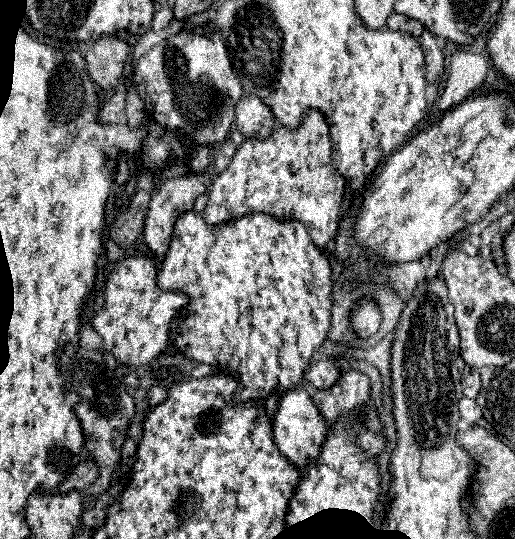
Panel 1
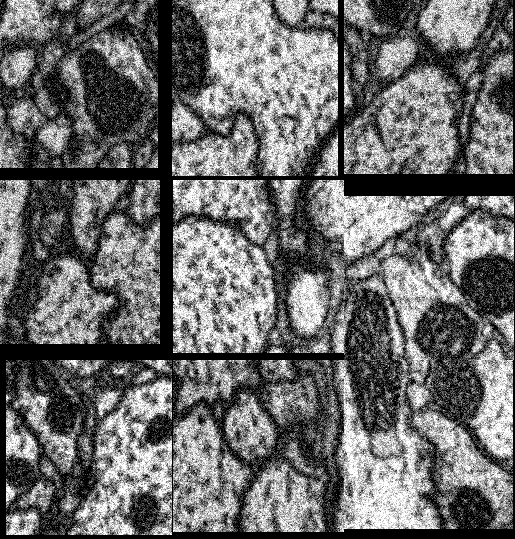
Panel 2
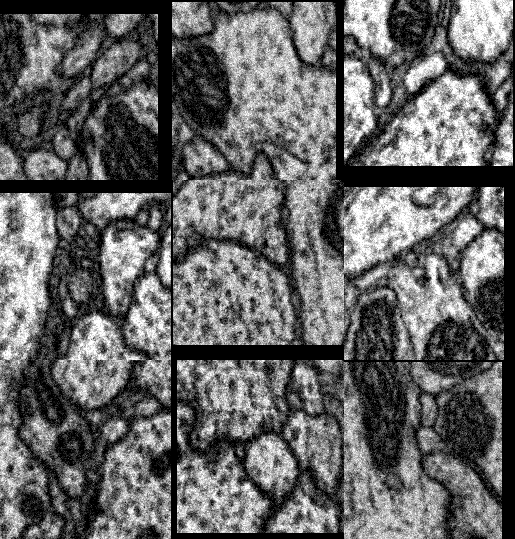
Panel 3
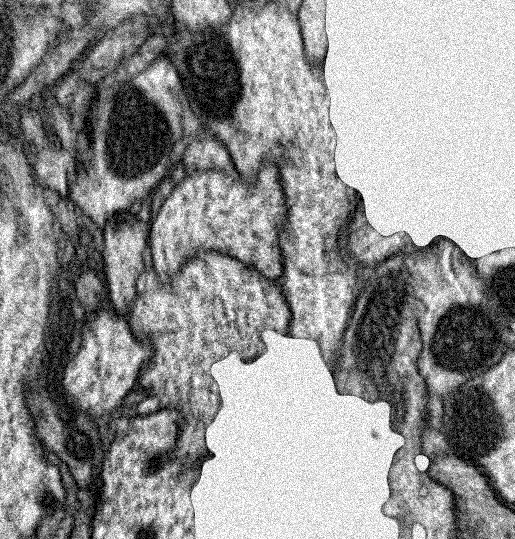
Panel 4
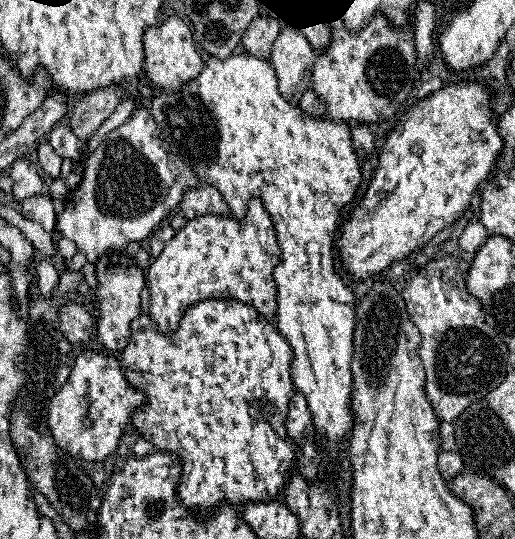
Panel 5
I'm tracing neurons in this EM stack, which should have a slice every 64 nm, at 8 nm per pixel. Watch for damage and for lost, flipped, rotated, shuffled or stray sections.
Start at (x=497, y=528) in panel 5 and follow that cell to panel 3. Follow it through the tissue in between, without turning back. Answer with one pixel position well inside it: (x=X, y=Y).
(x=488, y=538)

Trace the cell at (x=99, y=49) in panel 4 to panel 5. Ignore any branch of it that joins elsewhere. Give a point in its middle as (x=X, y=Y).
(x=91, y=112)

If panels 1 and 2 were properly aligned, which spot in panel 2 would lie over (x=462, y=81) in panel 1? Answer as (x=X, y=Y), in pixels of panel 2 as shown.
(x=387, y=67)

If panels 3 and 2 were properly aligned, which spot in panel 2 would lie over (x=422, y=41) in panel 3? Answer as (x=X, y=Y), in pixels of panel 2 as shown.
(x=400, y=22)

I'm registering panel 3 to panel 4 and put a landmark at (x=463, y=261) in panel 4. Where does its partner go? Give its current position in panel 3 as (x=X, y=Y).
(x=451, y=274)

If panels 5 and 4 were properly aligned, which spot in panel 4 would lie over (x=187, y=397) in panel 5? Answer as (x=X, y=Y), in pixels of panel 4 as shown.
(x=190, y=354)

